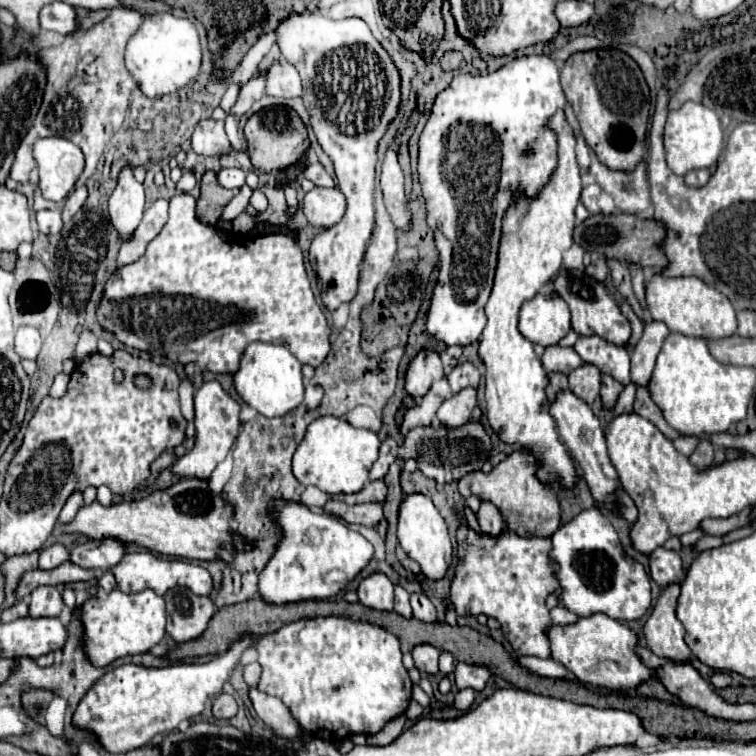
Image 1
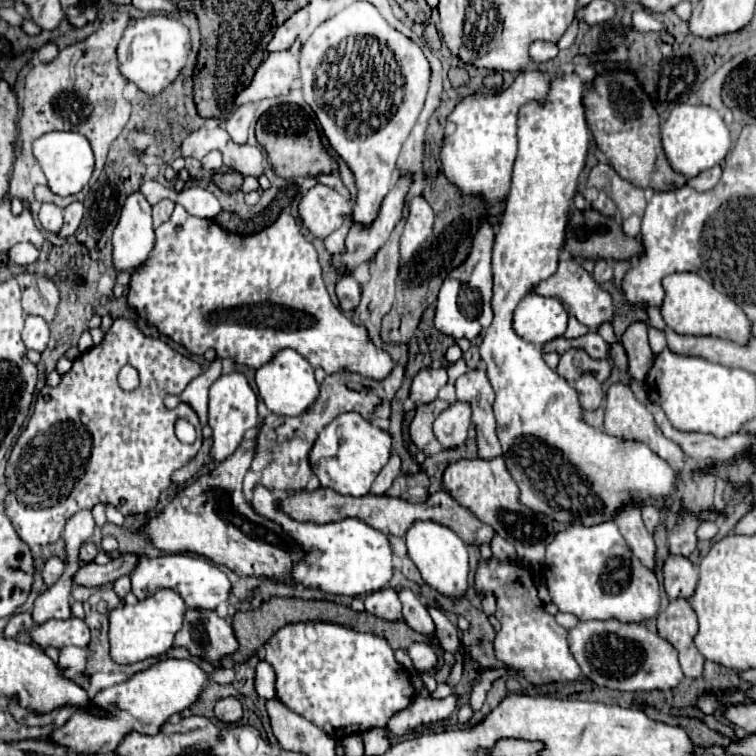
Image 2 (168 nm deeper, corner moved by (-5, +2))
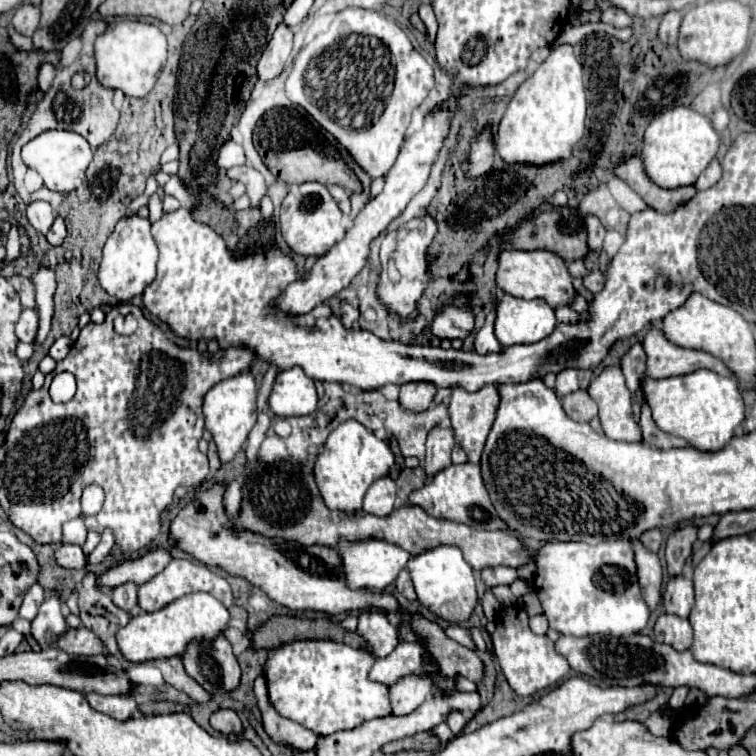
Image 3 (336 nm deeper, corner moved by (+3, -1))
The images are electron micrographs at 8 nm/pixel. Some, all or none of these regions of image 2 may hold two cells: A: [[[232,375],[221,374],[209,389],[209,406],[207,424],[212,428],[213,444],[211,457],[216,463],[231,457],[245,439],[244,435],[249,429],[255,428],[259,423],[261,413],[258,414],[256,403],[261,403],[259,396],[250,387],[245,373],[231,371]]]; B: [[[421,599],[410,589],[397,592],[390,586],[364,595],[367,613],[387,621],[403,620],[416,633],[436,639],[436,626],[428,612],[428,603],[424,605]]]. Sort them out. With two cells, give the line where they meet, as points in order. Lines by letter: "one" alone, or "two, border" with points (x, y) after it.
A: one
B: two, border (399, 592), (398, 597), (401, 602), (403, 619)

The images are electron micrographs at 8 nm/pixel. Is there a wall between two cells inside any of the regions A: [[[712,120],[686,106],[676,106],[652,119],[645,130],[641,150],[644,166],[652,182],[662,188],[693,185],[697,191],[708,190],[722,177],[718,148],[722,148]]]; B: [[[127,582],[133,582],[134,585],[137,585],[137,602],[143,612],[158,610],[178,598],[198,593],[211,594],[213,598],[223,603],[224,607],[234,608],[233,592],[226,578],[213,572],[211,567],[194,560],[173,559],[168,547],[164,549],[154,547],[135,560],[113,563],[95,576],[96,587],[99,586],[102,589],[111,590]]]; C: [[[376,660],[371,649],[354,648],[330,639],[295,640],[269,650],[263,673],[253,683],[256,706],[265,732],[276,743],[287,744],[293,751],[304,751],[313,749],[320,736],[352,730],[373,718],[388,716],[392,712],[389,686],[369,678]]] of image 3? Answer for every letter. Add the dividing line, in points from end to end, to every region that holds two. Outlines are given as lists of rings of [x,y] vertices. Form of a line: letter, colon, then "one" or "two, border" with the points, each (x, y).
A: two, border (717, 158), (697, 176), (693, 185)
B: two, border (172, 558), (153, 577), (137, 585)
C: two, border (263, 673), (267, 684), (269, 700), (275, 710), (284, 717), (307, 727), (319, 736)

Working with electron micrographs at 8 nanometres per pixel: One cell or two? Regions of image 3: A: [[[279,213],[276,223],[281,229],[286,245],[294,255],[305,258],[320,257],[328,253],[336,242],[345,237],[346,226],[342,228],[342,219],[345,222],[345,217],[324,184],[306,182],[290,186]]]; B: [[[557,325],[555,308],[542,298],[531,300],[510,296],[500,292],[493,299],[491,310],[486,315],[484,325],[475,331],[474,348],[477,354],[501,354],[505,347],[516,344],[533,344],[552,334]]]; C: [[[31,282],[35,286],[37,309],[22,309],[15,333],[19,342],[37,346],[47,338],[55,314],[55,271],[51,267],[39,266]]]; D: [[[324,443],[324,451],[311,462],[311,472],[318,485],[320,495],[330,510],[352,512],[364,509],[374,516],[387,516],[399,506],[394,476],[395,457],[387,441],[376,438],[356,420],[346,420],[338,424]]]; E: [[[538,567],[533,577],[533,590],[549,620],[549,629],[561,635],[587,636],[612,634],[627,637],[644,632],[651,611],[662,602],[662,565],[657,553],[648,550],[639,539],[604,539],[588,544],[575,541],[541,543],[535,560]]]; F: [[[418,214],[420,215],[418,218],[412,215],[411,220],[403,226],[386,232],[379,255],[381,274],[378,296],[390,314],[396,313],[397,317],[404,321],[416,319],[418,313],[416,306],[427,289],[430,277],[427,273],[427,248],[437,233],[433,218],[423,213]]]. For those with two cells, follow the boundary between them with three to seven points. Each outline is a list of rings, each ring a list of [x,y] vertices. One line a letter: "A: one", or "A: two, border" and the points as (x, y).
A: one
B: two, border (497, 296), (498, 301), (494, 312), (493, 332), (495, 337), (505, 346)
C: two, border (36, 310), (38, 326), (35, 333), (35, 345)
D: two, border (391, 474), (379, 477), (367, 489), (362, 499), (362, 508)
E: two, border (629, 541), (636, 567), (638, 587), (643, 600), (651, 610)
F: one

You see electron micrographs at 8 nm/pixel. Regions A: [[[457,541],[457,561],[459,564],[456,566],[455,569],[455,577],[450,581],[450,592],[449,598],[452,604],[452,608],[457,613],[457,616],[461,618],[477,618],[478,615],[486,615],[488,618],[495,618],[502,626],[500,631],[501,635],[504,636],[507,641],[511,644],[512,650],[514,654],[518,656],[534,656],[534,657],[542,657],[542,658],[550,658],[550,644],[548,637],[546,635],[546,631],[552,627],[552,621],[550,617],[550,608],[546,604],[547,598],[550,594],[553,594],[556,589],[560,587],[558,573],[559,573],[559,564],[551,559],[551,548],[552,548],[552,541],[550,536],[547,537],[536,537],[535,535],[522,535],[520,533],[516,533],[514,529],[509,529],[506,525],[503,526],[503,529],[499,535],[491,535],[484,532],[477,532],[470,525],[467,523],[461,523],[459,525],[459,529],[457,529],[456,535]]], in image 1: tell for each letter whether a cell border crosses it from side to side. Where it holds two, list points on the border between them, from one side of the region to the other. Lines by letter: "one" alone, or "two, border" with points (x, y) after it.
A: one

